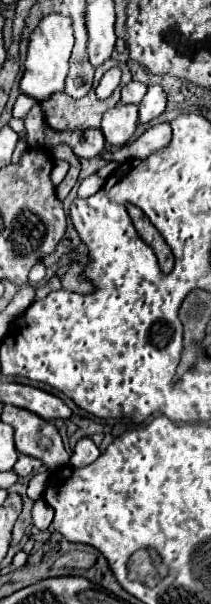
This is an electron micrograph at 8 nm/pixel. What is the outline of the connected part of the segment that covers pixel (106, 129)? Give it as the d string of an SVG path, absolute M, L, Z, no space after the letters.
M118 103L116 107L112 107L104 113L102 133L110 145L122 147L134 135L136 121L138 121L138 107Z

